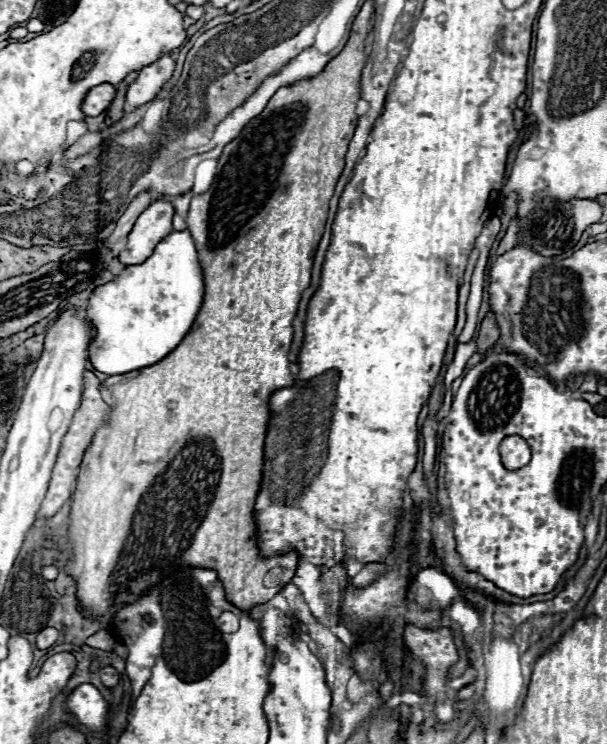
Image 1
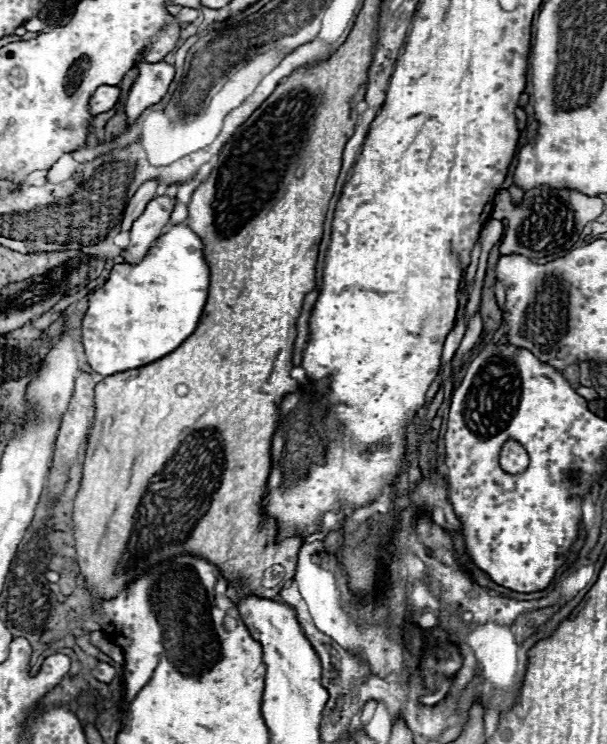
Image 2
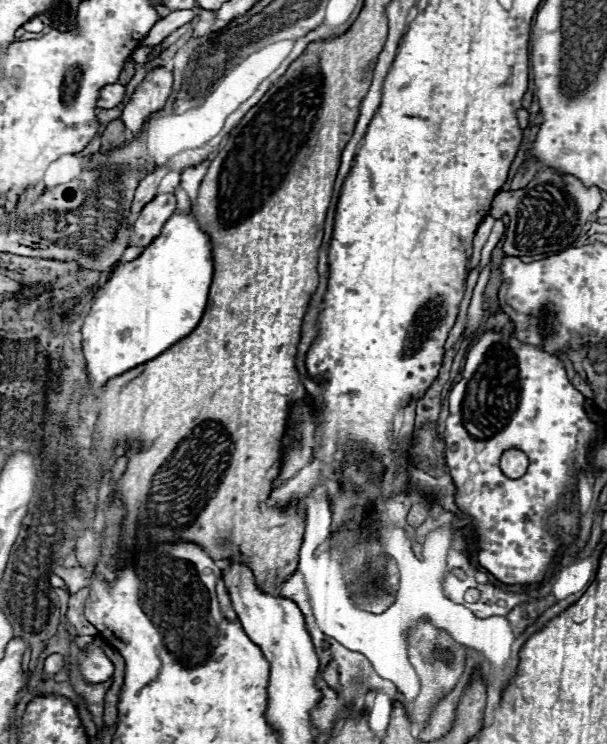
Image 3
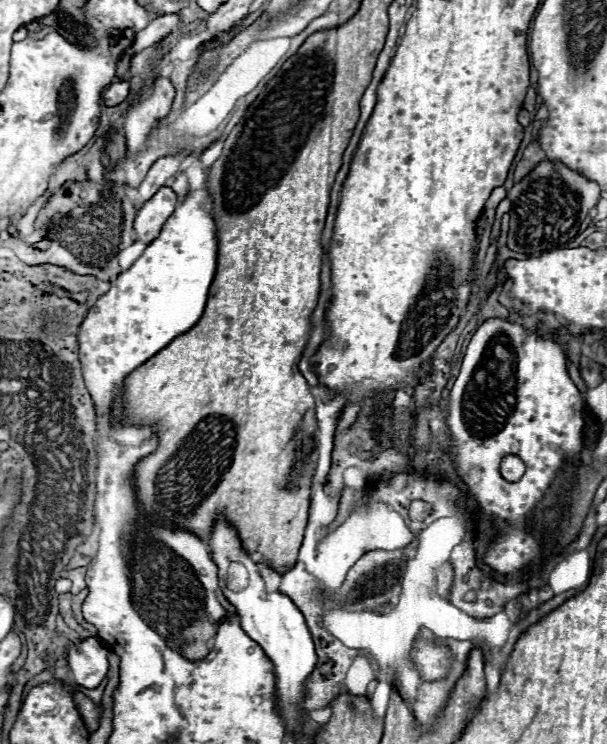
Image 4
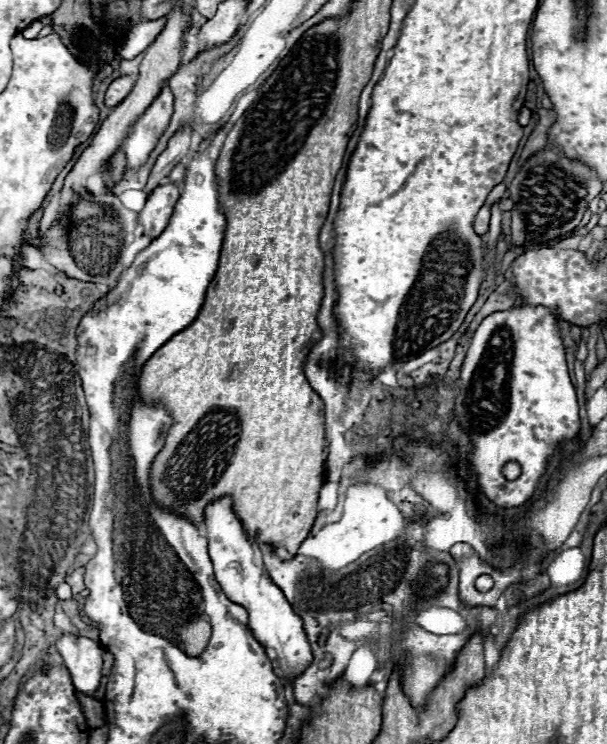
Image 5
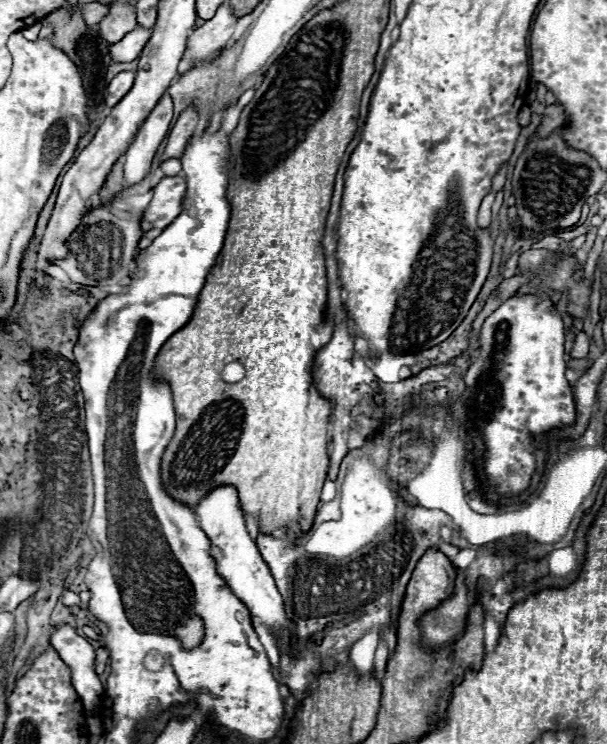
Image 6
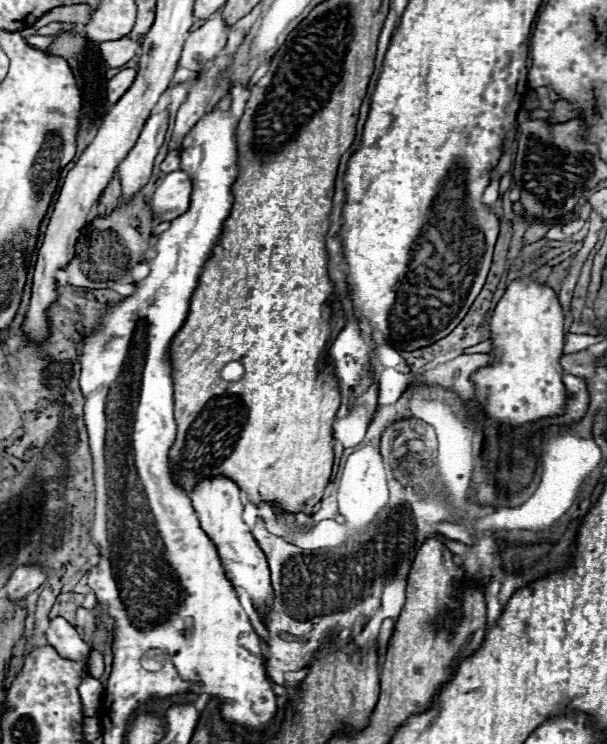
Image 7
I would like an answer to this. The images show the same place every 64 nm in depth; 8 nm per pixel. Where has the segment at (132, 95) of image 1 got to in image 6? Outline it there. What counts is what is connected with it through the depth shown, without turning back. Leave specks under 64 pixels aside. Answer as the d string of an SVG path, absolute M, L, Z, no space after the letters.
M164 96L156 104L156 108L150 112L150 116L142 124L142 128L138 130L134 144L126 150L126 156L124 156L126 186L138 184L150 172L152 158L154 158L160 142L164 140L164 136L170 128L170 122L172 122L172 100L168 96Z

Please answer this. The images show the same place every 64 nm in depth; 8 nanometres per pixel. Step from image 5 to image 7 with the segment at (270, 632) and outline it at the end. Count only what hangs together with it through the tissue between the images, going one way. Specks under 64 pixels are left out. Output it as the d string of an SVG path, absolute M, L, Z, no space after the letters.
M206 476L194 484L194 488L190 490L190 500L200 518L204 532L216 544L224 568L232 572L234 586L244 588L260 612L266 610L266 606L270 606L274 602L270 570L268 570L264 552L258 548L250 528L242 520L244 504L240 502L238 484L228 476Z

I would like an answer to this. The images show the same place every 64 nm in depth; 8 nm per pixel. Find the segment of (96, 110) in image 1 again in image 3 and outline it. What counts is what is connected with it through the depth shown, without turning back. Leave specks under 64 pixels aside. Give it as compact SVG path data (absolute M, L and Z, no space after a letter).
M108 84L108 86L104 86L100 90L100 98L98 98L96 106L98 108L114 108L114 106L118 106L122 102L124 94L126 94L126 86L122 86L122 84Z

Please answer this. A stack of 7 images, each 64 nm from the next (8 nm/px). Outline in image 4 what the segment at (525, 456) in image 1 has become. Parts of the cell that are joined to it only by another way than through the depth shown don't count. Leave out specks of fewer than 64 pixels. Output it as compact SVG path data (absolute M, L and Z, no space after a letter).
M506 456L506 458L502 460L502 464L500 464L500 472L502 472L502 476L504 476L506 480L516 482L516 480L522 478L524 464L522 464L522 460L520 460L518 456Z

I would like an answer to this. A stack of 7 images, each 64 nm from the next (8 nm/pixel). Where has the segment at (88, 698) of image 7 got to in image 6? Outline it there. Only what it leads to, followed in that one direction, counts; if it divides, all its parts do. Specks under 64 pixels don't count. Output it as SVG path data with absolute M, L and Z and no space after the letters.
M70 624L54 626L50 644L56 648L60 658L70 664L74 688L82 698L84 712L92 714L102 698L102 682L94 672L94 646L82 638Z

